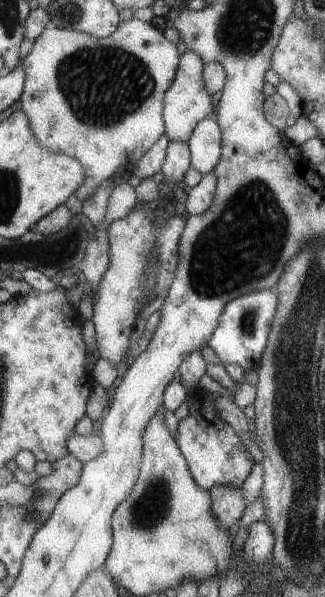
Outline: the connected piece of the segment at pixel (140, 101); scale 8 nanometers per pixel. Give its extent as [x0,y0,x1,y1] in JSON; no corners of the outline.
[19,18,181,201]

